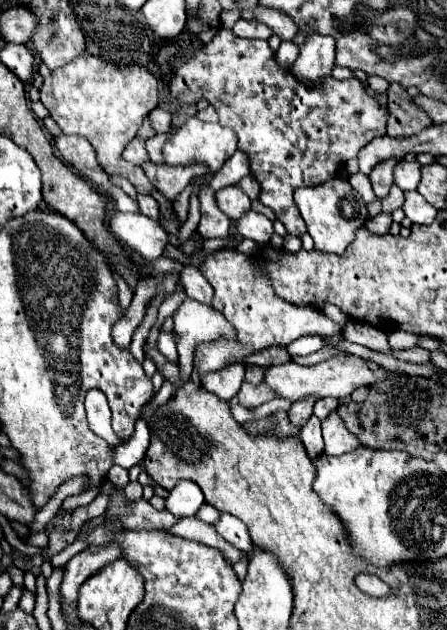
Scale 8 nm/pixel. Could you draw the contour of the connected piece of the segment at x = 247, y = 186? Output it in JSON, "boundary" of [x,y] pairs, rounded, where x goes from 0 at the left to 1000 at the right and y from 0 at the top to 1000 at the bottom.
{"boundary":[[[553,278],[544,287],[535,287],[535,290],[530,290],[530,297],[535,297],[535,300],[544,300],[544,303],[557,310],[557,316],[562,316],[562,319],[570,319],[570,316],[579,313],[579,290],[575,290],[562,278]]]}

